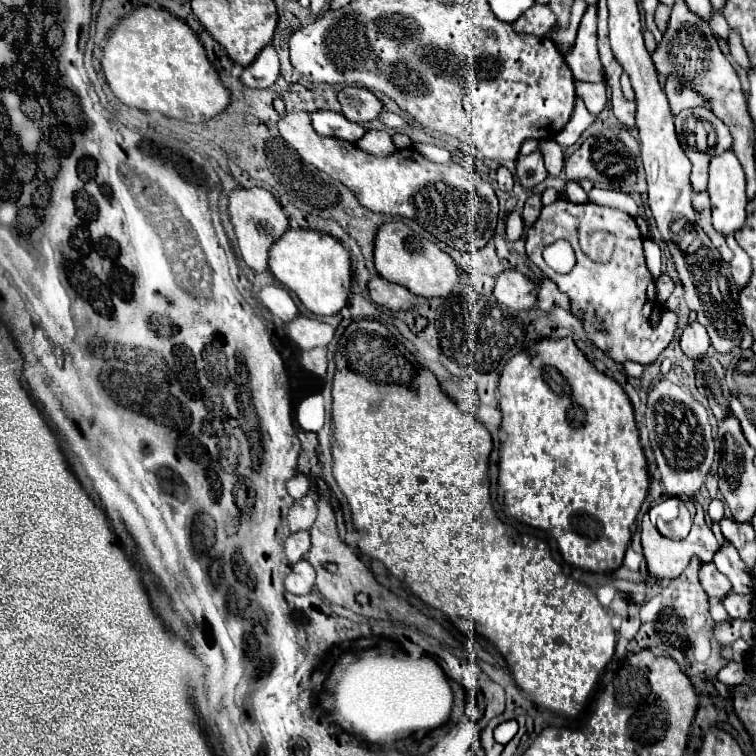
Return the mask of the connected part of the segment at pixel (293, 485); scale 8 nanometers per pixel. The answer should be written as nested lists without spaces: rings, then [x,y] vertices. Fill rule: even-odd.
[[[297,474],[297,476],[293,476],[293,478],[287,482],[287,490],[289,490],[289,494],[291,494],[295,500],[303,498],[303,496],[309,492],[309,486],[311,486],[311,482],[309,482],[309,478],[303,476],[303,474]]]

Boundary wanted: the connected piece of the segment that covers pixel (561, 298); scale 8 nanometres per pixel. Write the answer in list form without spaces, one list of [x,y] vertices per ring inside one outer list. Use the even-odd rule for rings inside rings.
[[[543,280],[543,284],[539,286],[537,306],[541,310],[551,310],[553,306],[561,306],[563,310],[569,310],[569,298],[551,280]]]

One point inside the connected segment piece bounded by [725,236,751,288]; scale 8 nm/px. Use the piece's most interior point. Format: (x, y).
(740, 265)

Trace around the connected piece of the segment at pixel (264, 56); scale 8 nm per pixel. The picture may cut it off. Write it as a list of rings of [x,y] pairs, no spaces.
[[[265,46],[259,52],[259,56],[255,58],[255,62],[243,70],[241,80],[249,88],[267,88],[267,86],[275,84],[275,80],[279,78],[279,68],[281,68],[279,56],[277,56],[275,48]]]

